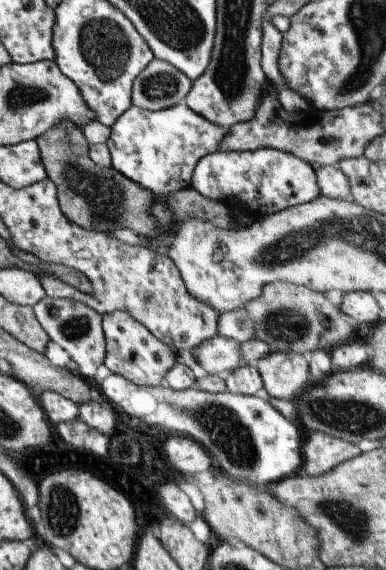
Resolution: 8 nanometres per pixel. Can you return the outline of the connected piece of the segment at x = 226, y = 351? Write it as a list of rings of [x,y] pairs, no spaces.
[[[220,334],[203,341],[191,352],[206,374],[225,375],[245,363],[241,359],[239,343]]]

